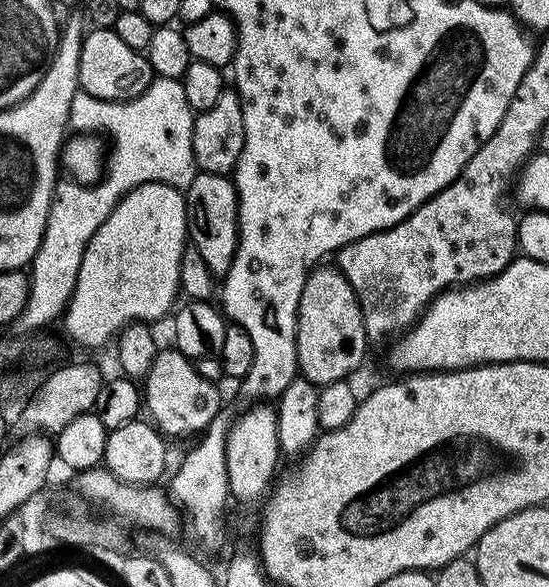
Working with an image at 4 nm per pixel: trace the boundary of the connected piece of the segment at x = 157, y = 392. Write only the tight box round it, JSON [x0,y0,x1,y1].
[143,347,222,438]

